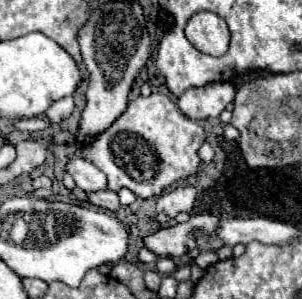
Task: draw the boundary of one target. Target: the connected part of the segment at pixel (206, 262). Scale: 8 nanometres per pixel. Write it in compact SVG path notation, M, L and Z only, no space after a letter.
M202 251L196 258L194 258L191 266L198 266L202 269L205 269L207 266L210 266L212 263L214 264L217 261L218 257L215 251Z

